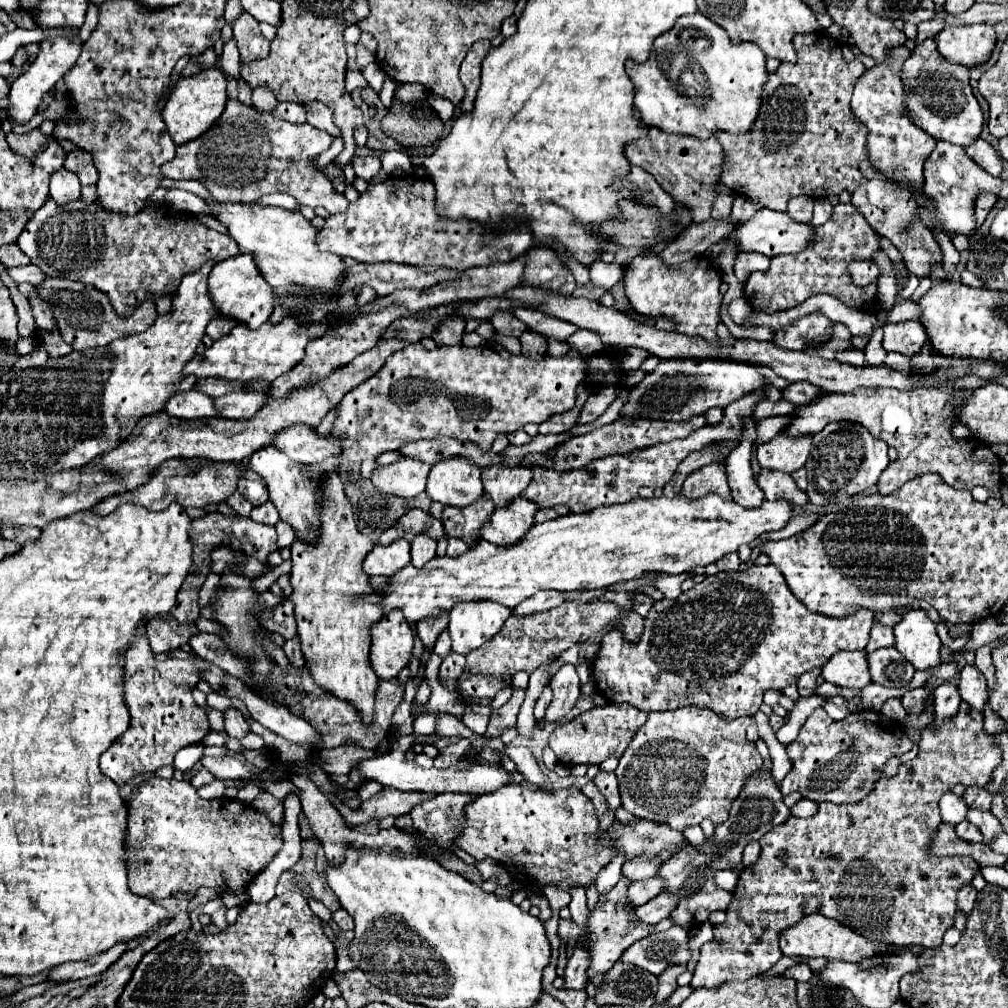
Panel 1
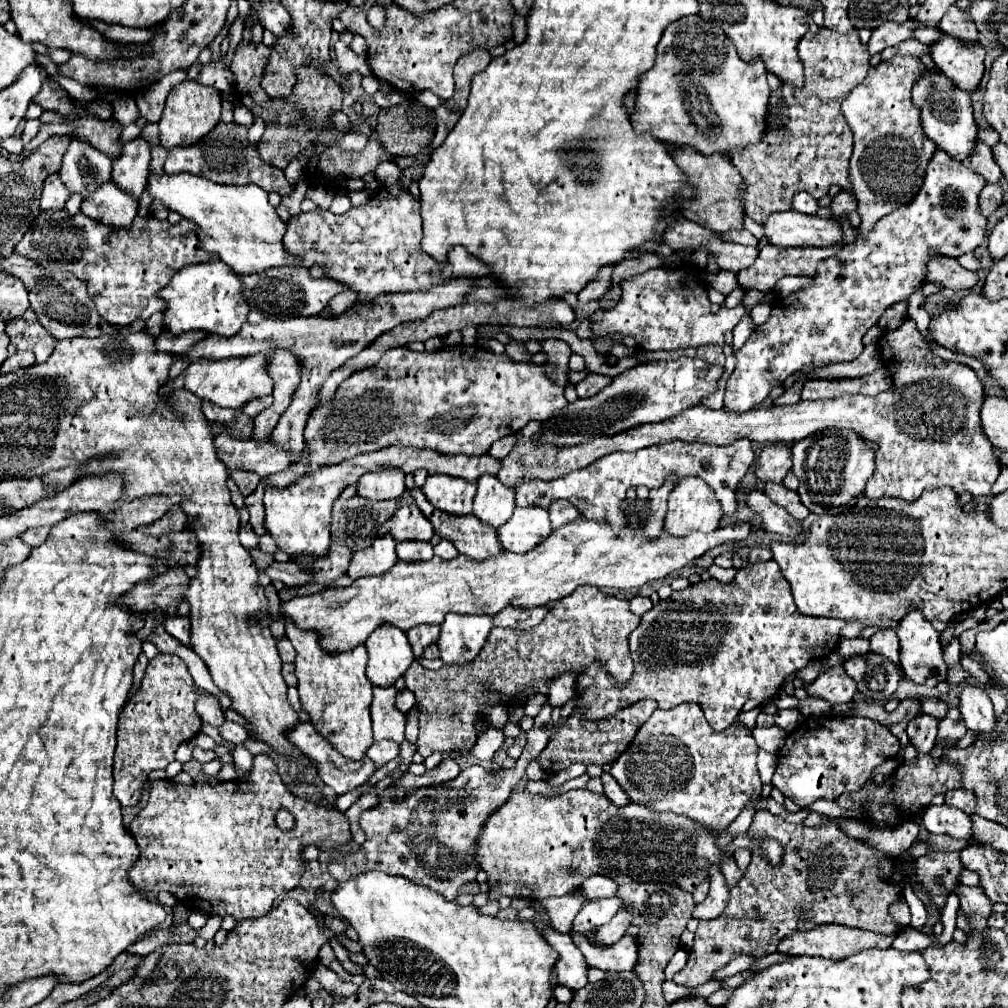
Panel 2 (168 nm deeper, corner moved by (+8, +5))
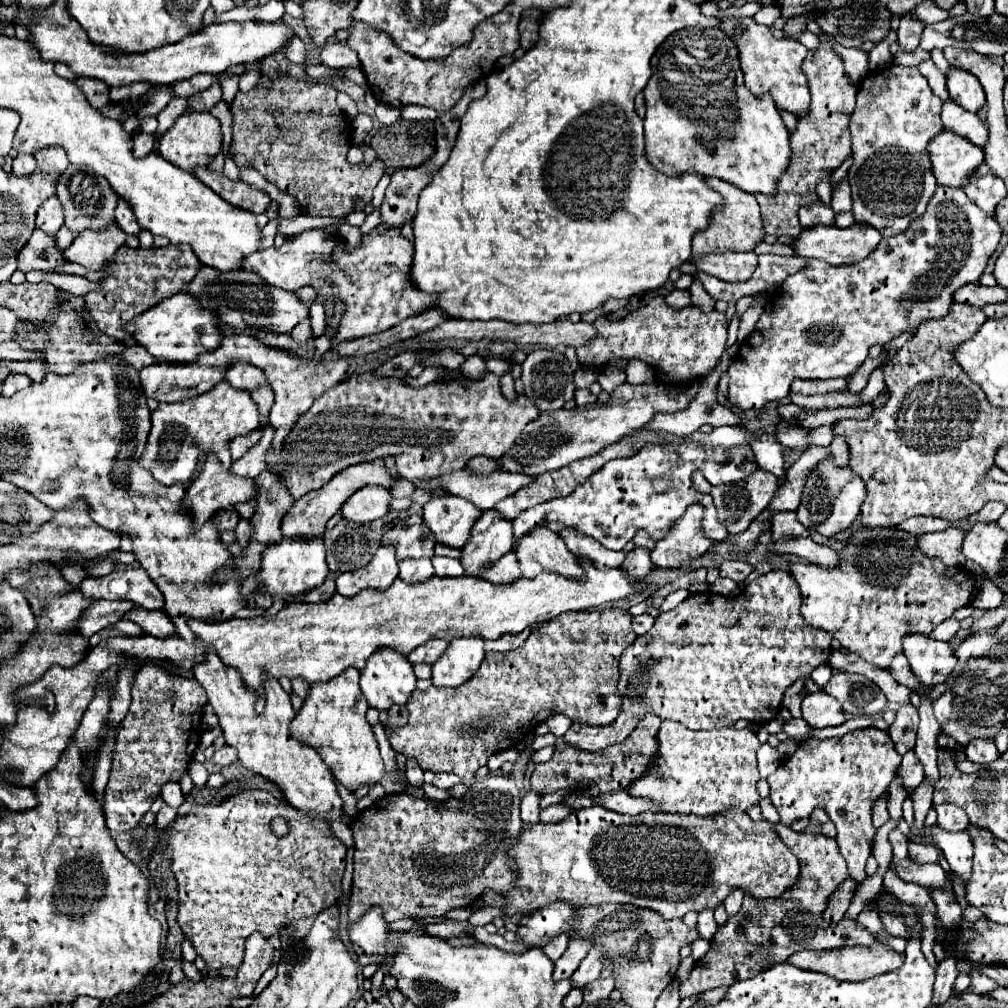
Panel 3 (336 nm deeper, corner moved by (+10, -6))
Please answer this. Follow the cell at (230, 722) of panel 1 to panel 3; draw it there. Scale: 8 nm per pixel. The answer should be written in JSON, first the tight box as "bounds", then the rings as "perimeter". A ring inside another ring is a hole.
{"bounds":[211,745,237,767],"perimeter":[[[225,745],[225,747],[221,747],[221,749],[215,751],[215,755],[213,755],[211,761],[215,765],[219,765],[219,767],[227,767],[227,765],[231,765],[231,763],[237,761],[237,751],[233,751],[233,747]]]}

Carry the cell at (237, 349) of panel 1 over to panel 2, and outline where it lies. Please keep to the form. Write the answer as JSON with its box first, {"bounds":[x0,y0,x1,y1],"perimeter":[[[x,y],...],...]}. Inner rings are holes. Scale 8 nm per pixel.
{"bounds":[161,350,273,408],"perimeter":[[[271,350],[259,352],[255,356],[231,358],[231,360],[197,360],[193,364],[189,364],[181,376],[167,382],[161,388],[161,394],[169,394],[175,388],[185,388],[199,398],[211,400],[217,406],[241,408],[245,402],[249,402],[253,398],[259,398],[259,396],[267,396],[267,394],[273,392],[273,380],[267,372],[269,354],[271,354]]]}

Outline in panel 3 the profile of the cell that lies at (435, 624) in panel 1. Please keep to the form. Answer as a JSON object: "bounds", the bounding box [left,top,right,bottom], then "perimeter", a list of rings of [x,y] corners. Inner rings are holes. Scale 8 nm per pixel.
{"bounds":[407,639,449,665],"perimeter":[[[433,639],[433,641],[417,647],[407,659],[409,659],[409,663],[429,663],[429,665],[433,665],[445,653],[447,647],[449,647],[449,643],[445,643],[443,639]]]}

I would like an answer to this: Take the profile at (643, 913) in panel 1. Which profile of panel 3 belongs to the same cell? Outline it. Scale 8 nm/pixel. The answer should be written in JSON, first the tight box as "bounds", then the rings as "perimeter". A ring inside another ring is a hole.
{"bounds":[571,947,603,987],"perimeter":[[[593,947],[587,953],[587,957],[581,961],[577,971],[571,975],[571,985],[573,987],[585,987],[585,985],[593,983],[601,973],[601,959],[603,959],[603,949]]]}

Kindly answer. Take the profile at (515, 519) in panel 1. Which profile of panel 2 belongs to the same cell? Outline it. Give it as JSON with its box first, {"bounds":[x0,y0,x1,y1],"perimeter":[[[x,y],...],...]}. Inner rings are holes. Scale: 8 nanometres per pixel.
{"bounds":[497,508,551,552],"perimeter":[[[515,508],[511,520],[497,528],[499,542],[505,550],[527,552],[551,534],[551,522],[545,508]]]}

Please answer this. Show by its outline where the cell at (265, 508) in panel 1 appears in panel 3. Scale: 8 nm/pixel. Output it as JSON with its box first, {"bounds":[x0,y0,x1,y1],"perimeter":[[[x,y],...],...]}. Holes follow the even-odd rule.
{"bounds":[235,519,253,545],"perimeter":[[[239,519],[237,527],[235,527],[235,543],[239,543],[239,545],[247,545],[249,539],[251,539],[251,533],[253,533],[253,525],[251,525],[251,521]]]}

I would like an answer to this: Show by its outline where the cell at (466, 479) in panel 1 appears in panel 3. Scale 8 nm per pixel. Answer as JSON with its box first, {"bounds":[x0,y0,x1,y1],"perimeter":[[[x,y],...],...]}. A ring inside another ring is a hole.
{"bounds":[423,495,481,549],"perimeter":[[[455,495],[431,497],[423,507],[423,521],[433,531],[437,543],[453,549],[463,549],[479,517],[481,511],[473,503]]]}

